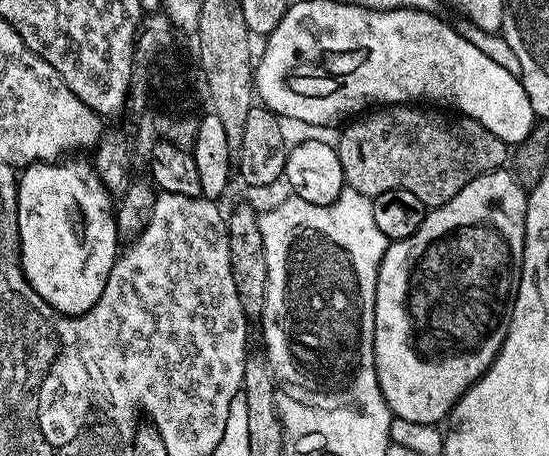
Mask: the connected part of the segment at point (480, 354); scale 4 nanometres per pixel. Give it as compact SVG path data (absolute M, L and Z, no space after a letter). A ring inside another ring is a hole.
M512 171L485 172L451 202L426 211L415 234L390 243L375 286L375 374L394 417L440 425L459 398L489 369L509 329L519 265L525 257L527 192Z

